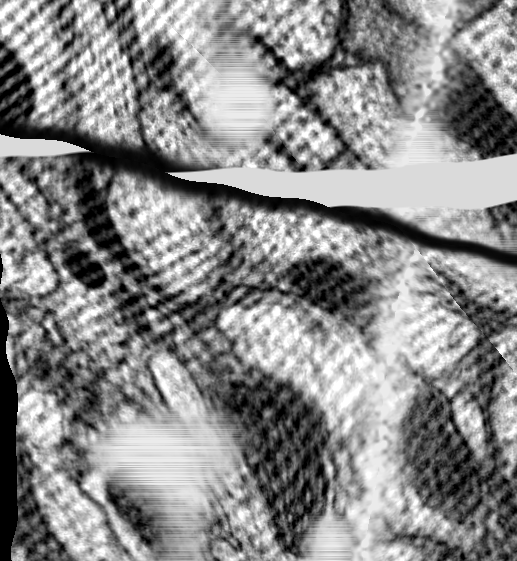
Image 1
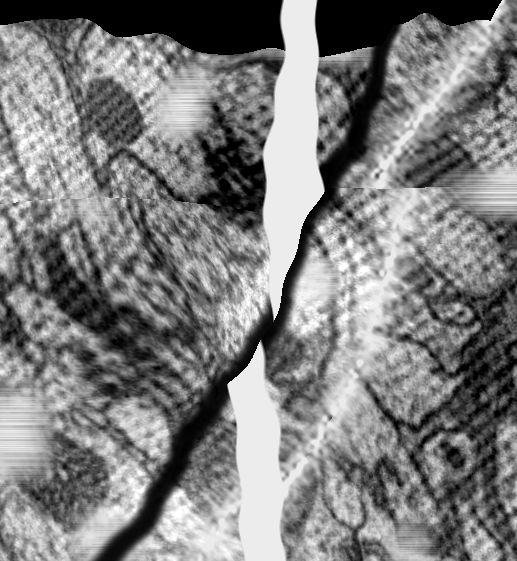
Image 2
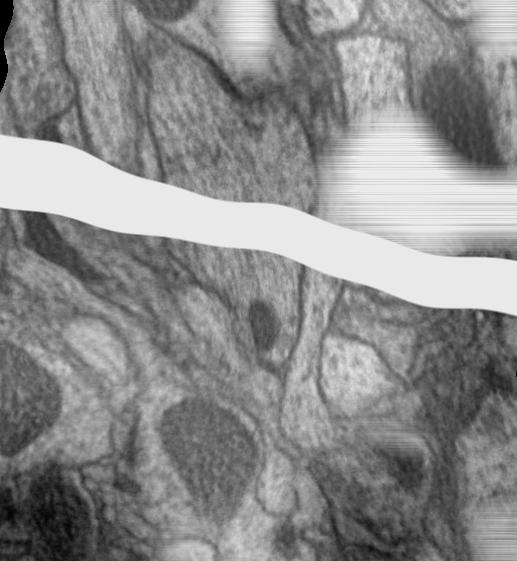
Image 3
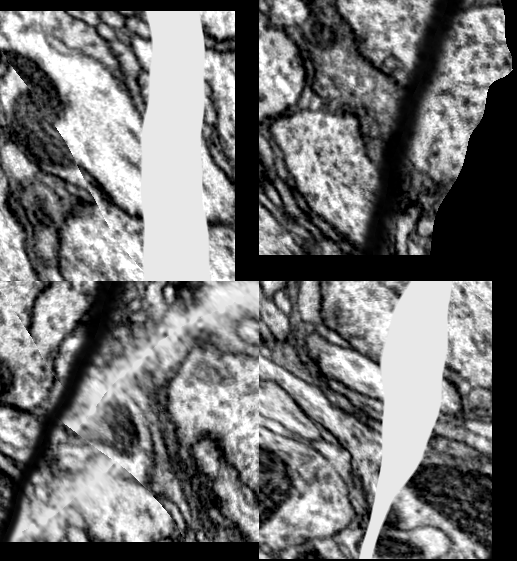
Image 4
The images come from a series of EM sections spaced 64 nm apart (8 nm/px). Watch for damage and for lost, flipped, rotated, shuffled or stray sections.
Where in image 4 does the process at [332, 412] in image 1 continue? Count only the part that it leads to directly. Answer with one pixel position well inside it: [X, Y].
[355, 371]

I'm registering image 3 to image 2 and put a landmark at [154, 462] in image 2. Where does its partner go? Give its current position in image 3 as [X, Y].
[110, 396]

